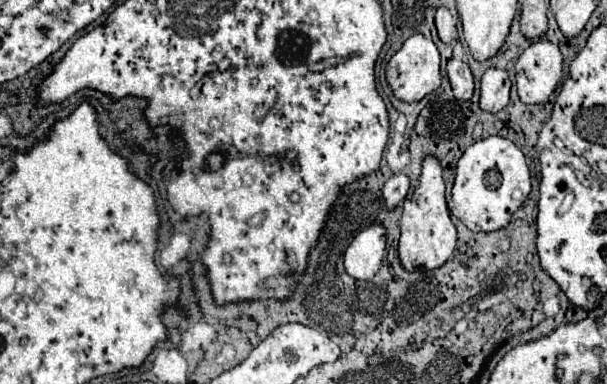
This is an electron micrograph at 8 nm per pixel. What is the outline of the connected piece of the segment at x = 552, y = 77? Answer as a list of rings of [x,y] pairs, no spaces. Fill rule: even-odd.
[[[540,39],[526,47],[516,63],[516,87],[522,103],[548,101],[562,79],[562,53],[558,45]]]

